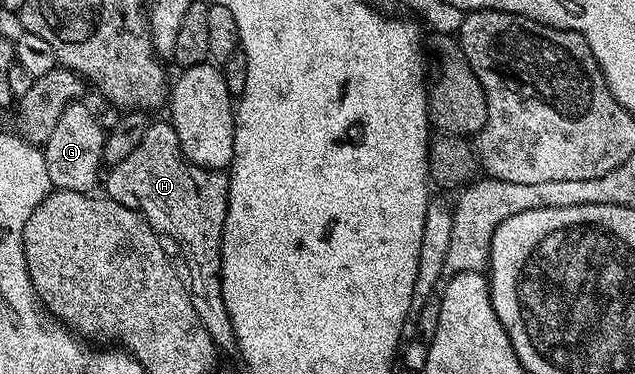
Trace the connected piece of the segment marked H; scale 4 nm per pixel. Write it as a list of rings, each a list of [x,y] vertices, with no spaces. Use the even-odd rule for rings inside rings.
[[[167,120],[155,122],[151,127],[148,125],[144,129],[144,139],[137,148],[126,156],[125,160],[110,167],[105,174],[106,197],[125,208],[138,210],[164,239],[172,238],[176,248],[183,253],[183,258],[187,261],[186,277],[189,279],[189,289],[193,295],[193,308],[197,308],[201,324],[205,324],[209,336],[220,351],[236,349],[233,324],[229,320],[229,312],[225,312],[221,296],[221,240],[227,211],[227,180],[226,173],[206,170],[203,166],[188,162],[177,140],[175,127]]]

